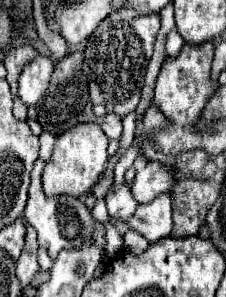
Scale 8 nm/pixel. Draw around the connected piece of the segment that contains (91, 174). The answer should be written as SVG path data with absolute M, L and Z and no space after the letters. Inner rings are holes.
M78 124L62 132L54 144L52 158L46 162L46 168L42 172L44 194L48 198L60 196L60 194L80 198L88 194L92 186L98 182L98 178L102 176L102 172L106 170L106 164L108 164L106 148L108 148L108 138L98 124Z

